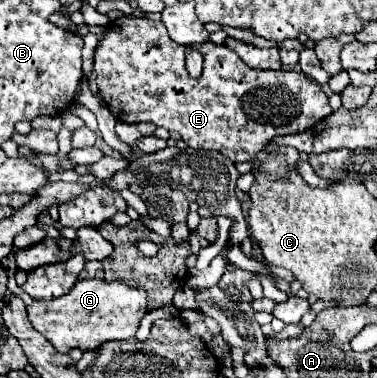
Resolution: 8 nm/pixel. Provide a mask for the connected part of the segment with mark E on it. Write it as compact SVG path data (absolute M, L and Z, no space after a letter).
M122 16L118 20L112 20L108 26L106 26L106 32L104 32L104 40L102 44L98 46L96 50L96 72L98 72L98 90L108 106L108 110L114 114L116 120L122 120L122 122L130 122L130 124L138 124L138 122L152 122L160 128L166 128L170 132L178 132L182 136L182 140L192 148L192 150L214 150L214 152L220 152L224 154L226 158L234 160L234 162L246 162L250 158L254 158L260 150L266 148L266 144L270 142L270 138L278 136L278 134L298 134L298 132L304 132L308 128L312 128L314 124L318 124L320 120L328 118L332 114L332 108L328 104L328 96L324 94L322 86L316 84L314 80L306 78L302 72L294 72L294 70L254 70L254 68L248 68L236 52L232 52L230 48L226 46L216 46L212 42L204 42L204 44L198 44L194 46L202 56L204 56L204 70L198 78L192 78L188 74L188 70L184 68L184 50L180 44L174 44L174 40L168 38L168 32L166 32L166 26L162 22L156 22L156 20L150 20L150 18L136 18L136 16Z

